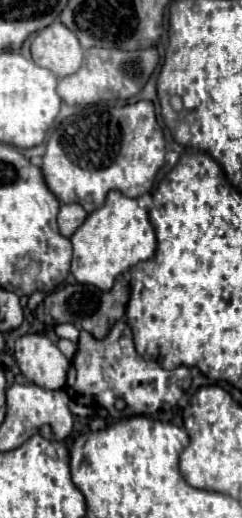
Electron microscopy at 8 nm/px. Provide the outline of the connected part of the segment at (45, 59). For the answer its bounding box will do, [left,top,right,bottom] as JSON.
[31,21,83,77]

